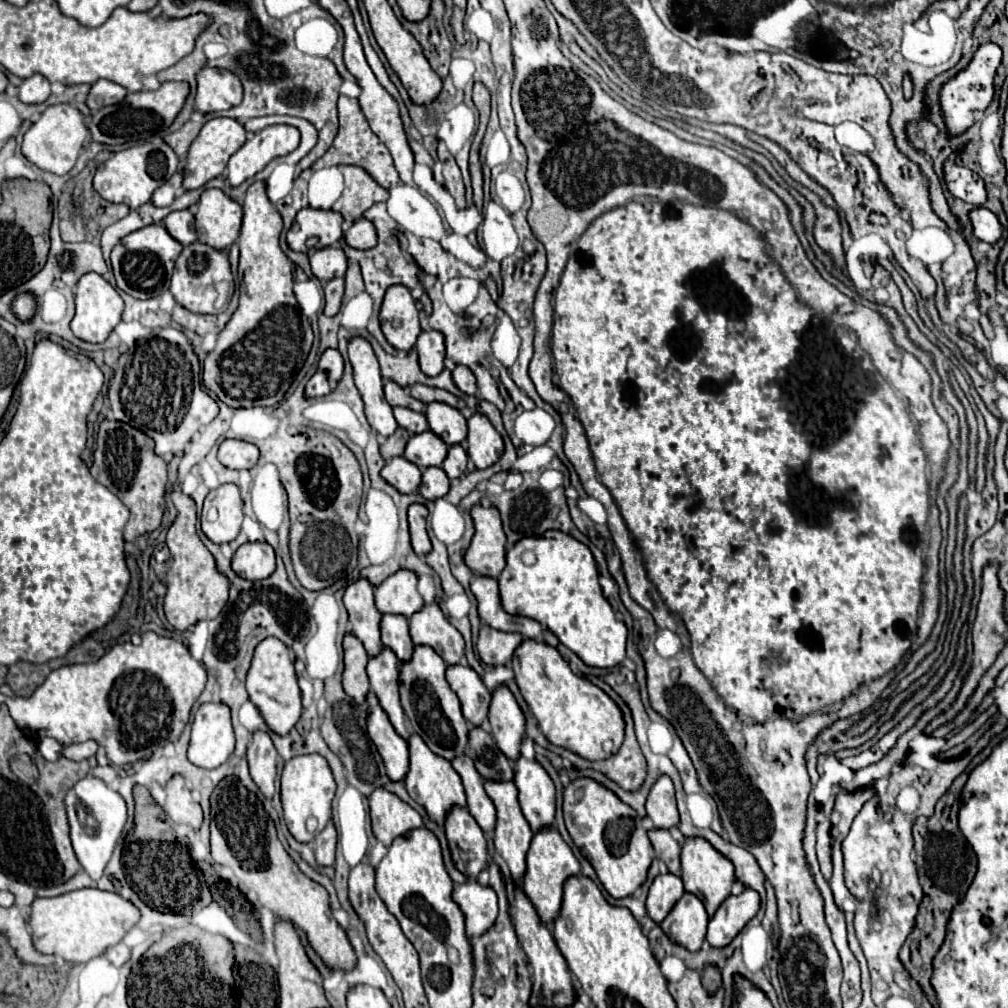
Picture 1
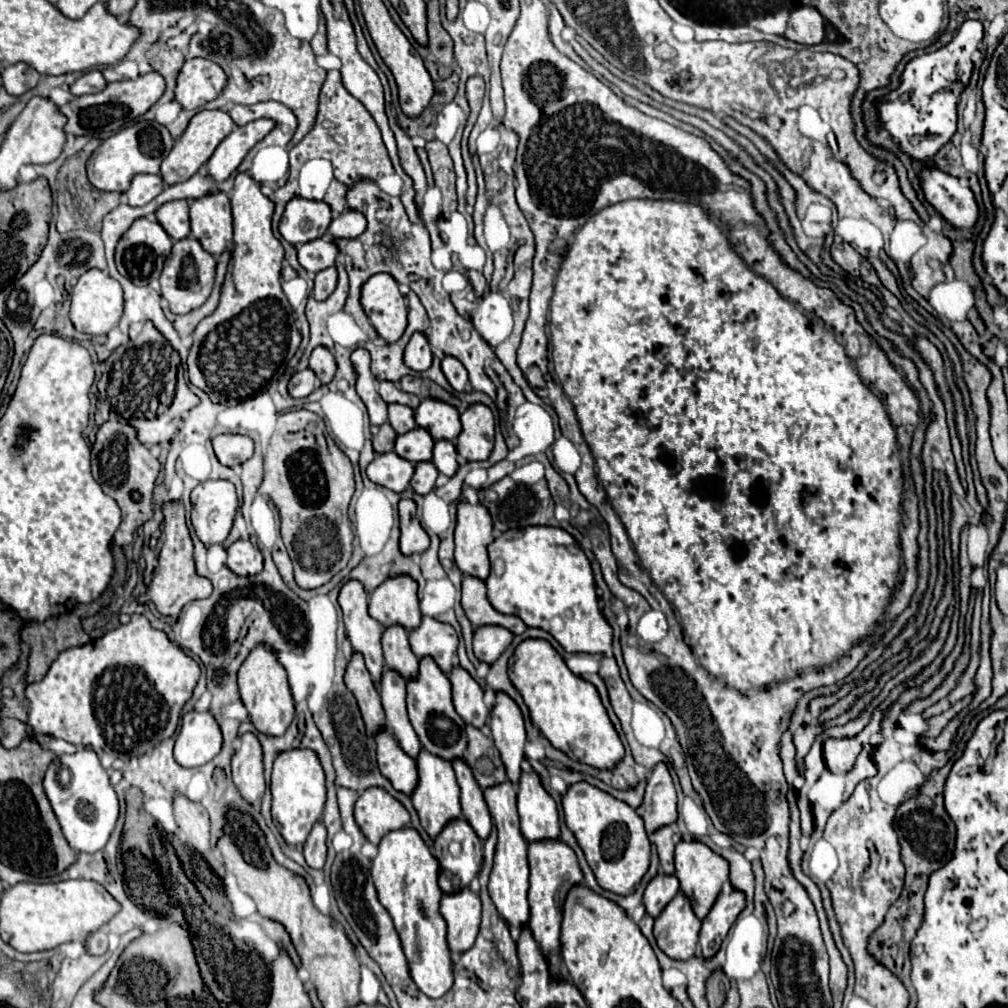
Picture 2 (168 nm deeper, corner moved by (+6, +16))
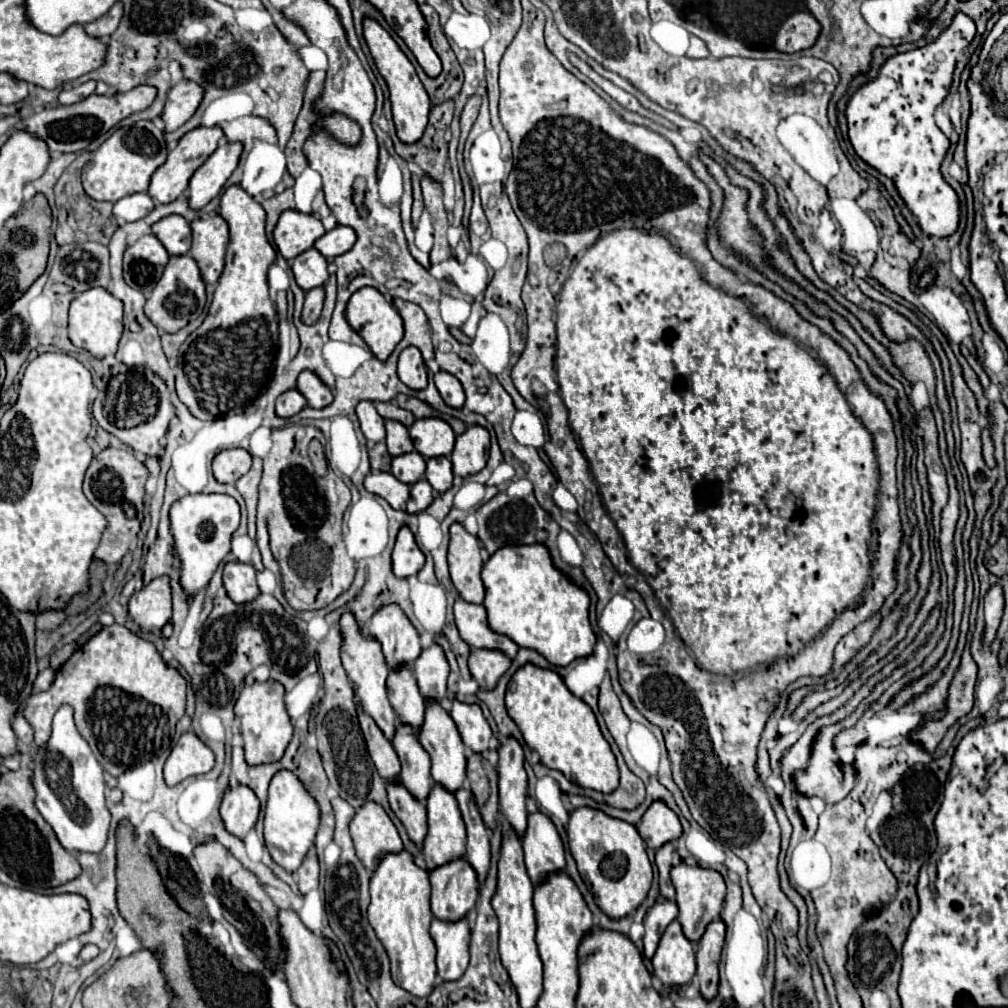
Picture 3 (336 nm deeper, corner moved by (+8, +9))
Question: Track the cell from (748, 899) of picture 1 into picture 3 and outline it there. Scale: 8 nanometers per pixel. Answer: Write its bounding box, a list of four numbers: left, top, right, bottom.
[697,919,725,999]

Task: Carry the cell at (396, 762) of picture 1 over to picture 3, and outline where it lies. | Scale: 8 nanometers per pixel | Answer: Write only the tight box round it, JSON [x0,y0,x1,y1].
[387,779,427,847]

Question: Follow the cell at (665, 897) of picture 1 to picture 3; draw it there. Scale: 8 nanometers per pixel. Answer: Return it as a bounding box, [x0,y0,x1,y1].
[643,897,677,959]

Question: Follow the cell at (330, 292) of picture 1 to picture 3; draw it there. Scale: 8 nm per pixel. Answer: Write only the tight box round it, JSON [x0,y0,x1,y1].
[303,287,325,325]

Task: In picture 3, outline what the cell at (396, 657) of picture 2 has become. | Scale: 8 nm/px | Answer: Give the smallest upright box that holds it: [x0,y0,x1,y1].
[387,667,425,733]

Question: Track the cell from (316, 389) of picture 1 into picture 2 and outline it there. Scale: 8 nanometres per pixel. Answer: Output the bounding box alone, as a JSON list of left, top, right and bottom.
[287,368,317,398]

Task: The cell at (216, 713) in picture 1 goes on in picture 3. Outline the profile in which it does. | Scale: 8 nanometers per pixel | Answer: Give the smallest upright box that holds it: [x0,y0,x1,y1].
[163,731,215,785]

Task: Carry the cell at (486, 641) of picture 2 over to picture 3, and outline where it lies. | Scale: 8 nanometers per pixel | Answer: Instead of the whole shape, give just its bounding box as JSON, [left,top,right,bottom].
[469,651,511,689]

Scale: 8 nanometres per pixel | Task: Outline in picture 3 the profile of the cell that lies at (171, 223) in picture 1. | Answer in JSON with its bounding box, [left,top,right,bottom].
[153,215,191,255]

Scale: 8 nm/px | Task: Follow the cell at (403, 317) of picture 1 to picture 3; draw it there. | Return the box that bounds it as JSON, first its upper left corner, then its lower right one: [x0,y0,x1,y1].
[347,287,403,361]

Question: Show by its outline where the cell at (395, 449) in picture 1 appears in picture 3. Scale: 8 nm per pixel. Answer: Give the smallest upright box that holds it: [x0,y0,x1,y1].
[369,441,391,471]

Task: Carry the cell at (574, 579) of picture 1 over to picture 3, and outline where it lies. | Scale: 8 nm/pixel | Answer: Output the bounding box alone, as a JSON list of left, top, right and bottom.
[481,543,597,667]

